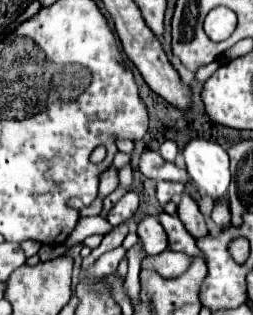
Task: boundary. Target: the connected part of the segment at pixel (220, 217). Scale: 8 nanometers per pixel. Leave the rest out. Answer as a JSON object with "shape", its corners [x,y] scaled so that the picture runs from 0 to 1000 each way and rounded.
{"shape":[[[881,641],[881,654],[850,654],[842,673],[834,673],[834,698],[866,717],[866,724],[897,724],[905,698],[913,698],[913,679],[897,667],[897,641]]]}

